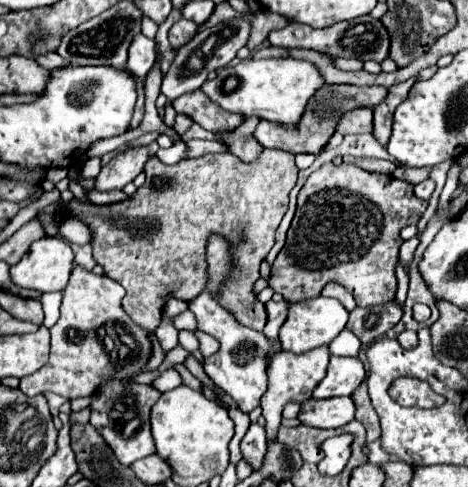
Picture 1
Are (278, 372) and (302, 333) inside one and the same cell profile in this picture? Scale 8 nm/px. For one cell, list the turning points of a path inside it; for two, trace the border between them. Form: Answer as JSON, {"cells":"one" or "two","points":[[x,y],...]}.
{"cells":"two","points":[[282,349],[289,352],[294,352],[295,354],[302,354],[303,352],[309,352],[309,350],[320,348],[324,345],[329,345]]}

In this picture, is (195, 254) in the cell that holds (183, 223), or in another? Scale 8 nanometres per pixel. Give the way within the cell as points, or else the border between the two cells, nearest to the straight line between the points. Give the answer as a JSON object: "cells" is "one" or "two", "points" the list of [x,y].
{"cells":"one","points":[[191,239]]}

